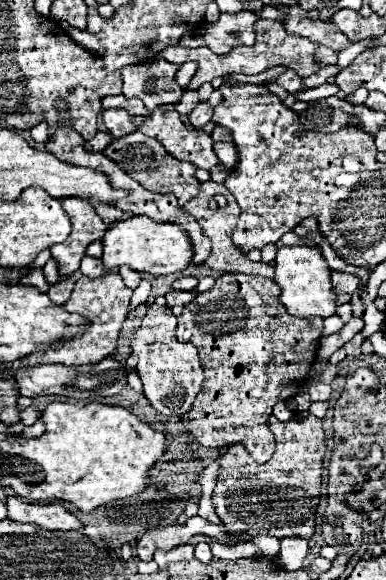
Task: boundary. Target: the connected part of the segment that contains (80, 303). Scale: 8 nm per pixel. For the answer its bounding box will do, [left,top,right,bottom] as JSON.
[21,273,133,367]

